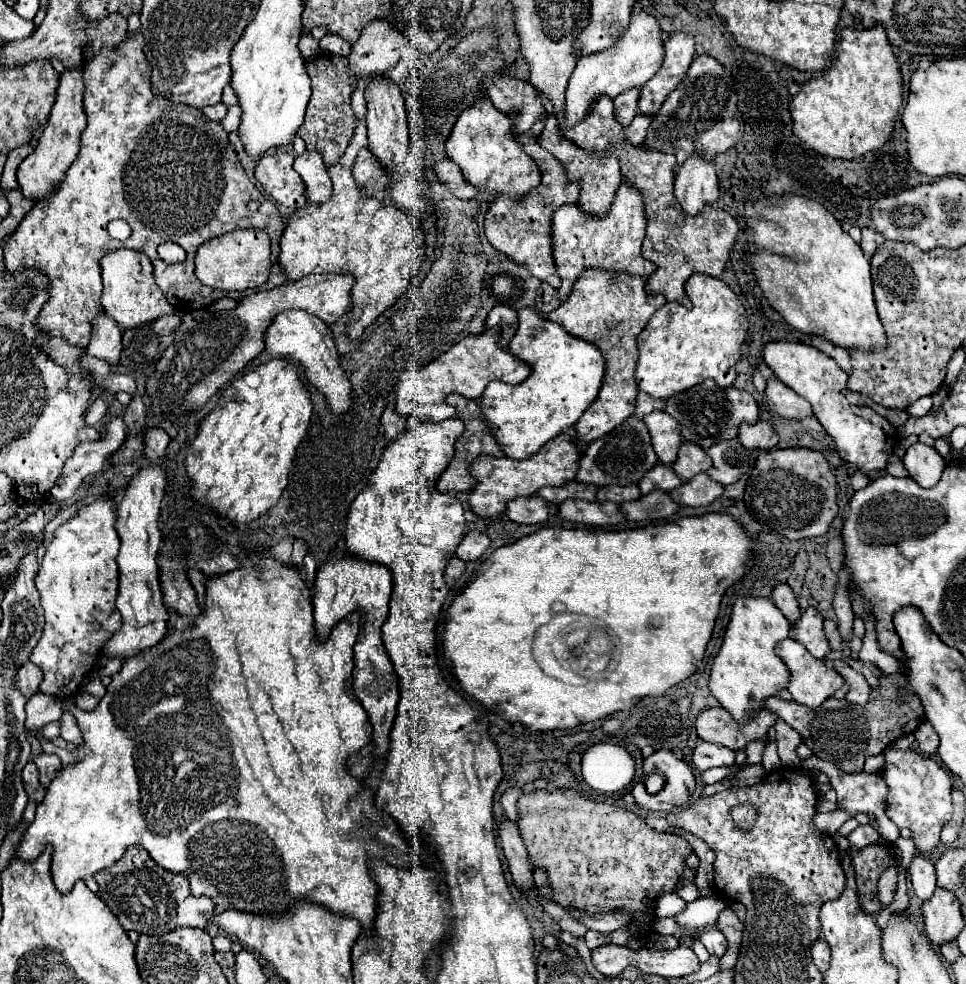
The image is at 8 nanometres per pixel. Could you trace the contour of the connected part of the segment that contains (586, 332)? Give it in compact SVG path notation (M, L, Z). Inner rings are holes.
M586 268L582 272L582 276L578 276L570 298L566 302L562 302L552 314L548 314L546 318L552 318L554 322L558 322L560 326L566 328L566 332L570 332L576 338L588 340L592 344L596 344L604 356L606 356L606 376L604 376L604 384L602 390L598 394L598 398L588 406L588 410L584 412L584 416L574 424L576 434L580 440L584 442L592 442L602 438L604 434L608 434L610 430L614 430L616 426L620 426L624 420L628 420L634 414L634 400L638 394L638 386L636 386L636 364L638 364L638 344L636 338L638 334L644 330L644 326L648 324L650 316L662 308L666 304L666 298L662 294L648 294L646 292L646 278L644 276L632 276L628 272L616 272L616 270L598 270L598 268Z

